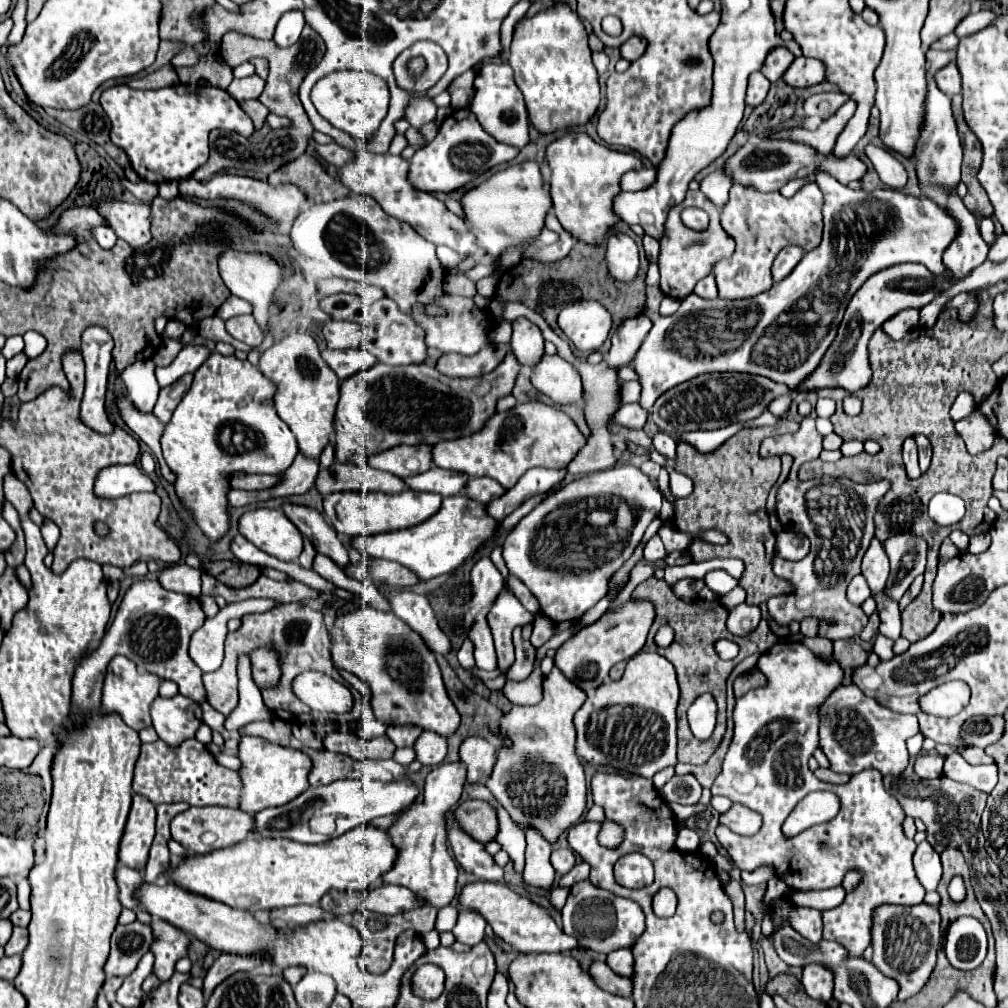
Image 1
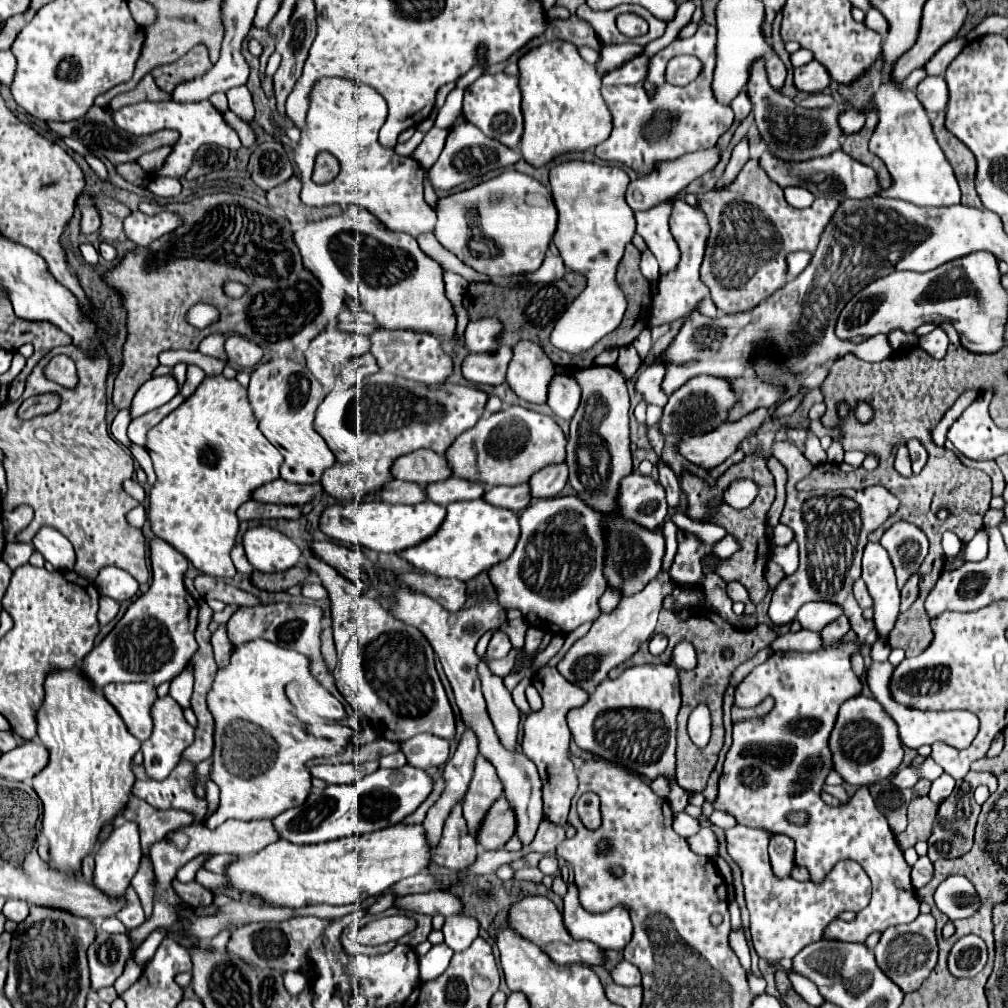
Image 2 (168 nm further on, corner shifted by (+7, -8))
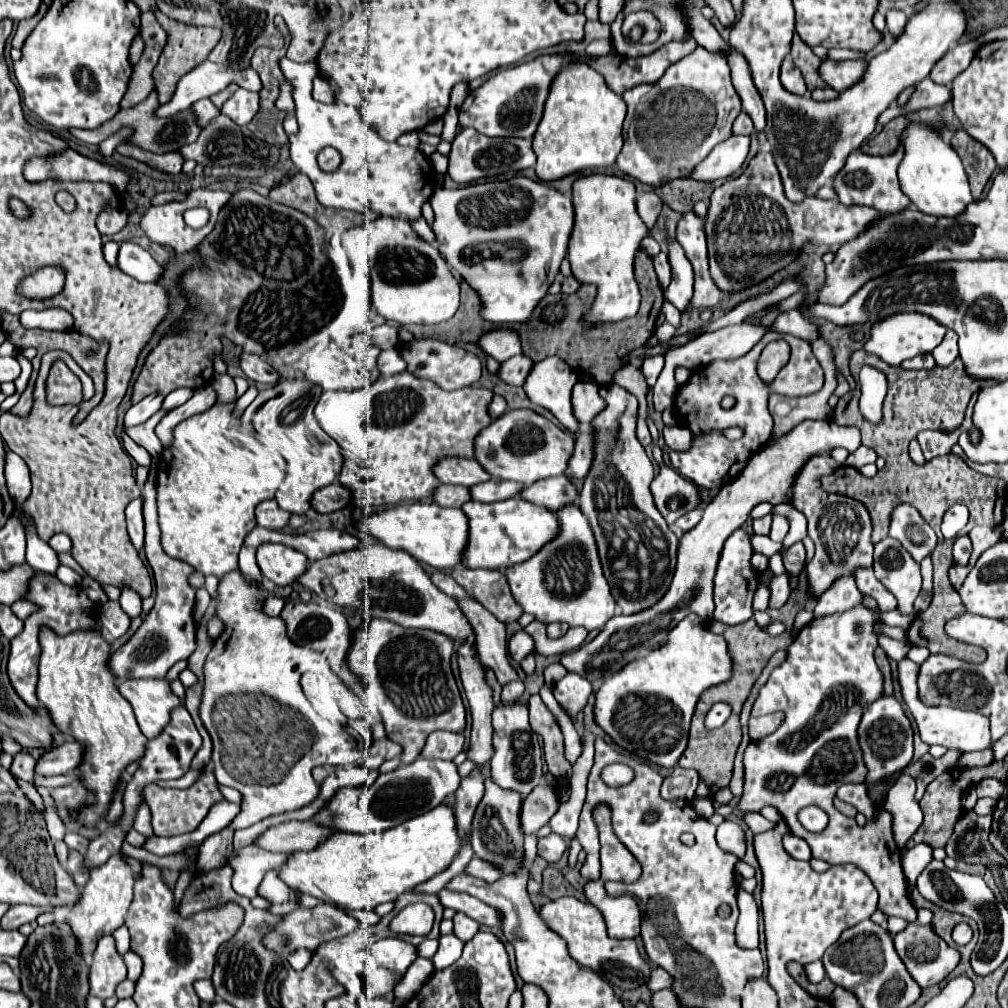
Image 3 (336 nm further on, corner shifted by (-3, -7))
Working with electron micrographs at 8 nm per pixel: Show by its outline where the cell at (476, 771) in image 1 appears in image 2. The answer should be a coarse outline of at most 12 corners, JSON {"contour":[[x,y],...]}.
{"contour":[[483,756],[463,798],[463,816],[475,834],[503,784]]}

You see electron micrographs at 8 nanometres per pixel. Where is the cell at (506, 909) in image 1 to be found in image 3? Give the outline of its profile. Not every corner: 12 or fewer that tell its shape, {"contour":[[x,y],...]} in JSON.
{"contour":[[545,903],[541,917],[579,965],[637,989],[651,965],[635,939],[611,939],[593,903]]}

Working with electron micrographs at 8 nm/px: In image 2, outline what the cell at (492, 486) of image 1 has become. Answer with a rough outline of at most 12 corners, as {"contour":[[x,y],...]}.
{"contour":[[495,486],[483,498],[519,512],[531,502],[529,486]]}

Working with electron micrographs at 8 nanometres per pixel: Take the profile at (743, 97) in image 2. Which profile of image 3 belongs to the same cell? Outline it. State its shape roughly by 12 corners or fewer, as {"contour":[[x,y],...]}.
{"contour":[[745,111],[735,119],[735,135],[751,135],[753,121]]}

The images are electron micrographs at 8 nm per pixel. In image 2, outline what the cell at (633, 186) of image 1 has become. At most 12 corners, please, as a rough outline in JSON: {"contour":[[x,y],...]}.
{"contour":[[717,148],[661,162],[627,186],[627,204],[649,210],[719,162]]}

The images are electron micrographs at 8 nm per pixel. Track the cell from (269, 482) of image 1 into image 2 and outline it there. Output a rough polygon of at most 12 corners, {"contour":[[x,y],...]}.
{"contour":[[279,478],[255,488],[251,498],[271,504],[305,504],[319,484],[297,486]]}

